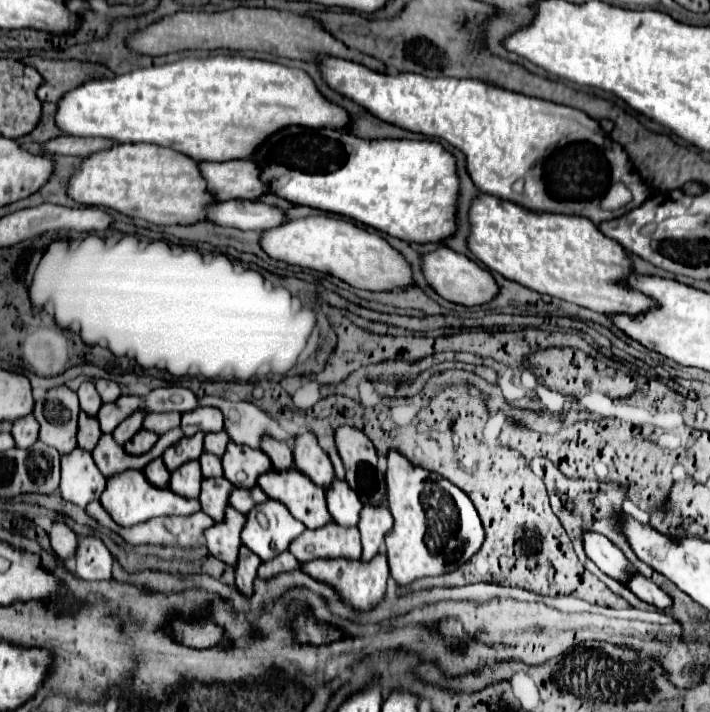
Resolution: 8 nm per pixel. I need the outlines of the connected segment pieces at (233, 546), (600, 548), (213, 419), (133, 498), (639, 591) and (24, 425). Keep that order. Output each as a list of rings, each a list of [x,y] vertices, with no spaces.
[[[228,507],[226,521],[216,523],[214,527],[206,529],[206,533],[204,533],[206,547],[210,549],[210,553],[230,567],[236,567],[236,563],[238,563],[238,553],[242,547],[240,533],[242,533],[244,525],[246,525],[246,515],[238,513],[234,507]]]
[[[584,533],[584,549],[586,555],[612,579],[628,585],[630,579],[640,573],[634,563],[604,535]]]
[[[198,405],[192,411],[182,413],[182,425],[180,425],[184,437],[192,437],[198,431],[202,433],[218,433],[224,429],[222,425],[222,413],[214,407],[202,407]]]
[[[120,473],[118,477],[110,477],[106,491],[100,497],[100,503],[120,527],[134,527],[134,525],[146,523],[154,517],[172,517],[172,515],[186,517],[186,515],[200,511],[198,499],[190,501],[190,499],[178,497],[170,489],[158,489],[158,487],[150,485],[146,481],[146,477],[142,477],[142,473]]]
[[[642,575],[636,577],[636,581],[634,581],[634,585],[630,585],[630,589],[632,589],[642,601],[654,605],[656,609],[660,609],[660,607],[662,607],[662,609],[672,607],[672,597],[670,597],[668,593],[664,593],[656,583],[652,583],[650,579],[646,579],[646,577],[642,577]]]
[[[34,415],[22,417],[12,425],[12,437],[18,449],[30,449],[38,441],[38,423]]]

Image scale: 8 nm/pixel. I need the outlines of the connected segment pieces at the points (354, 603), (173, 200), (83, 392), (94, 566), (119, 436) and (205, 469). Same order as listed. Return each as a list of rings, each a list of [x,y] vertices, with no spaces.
[[[384,553],[374,557],[374,561],[370,561],[370,563],[364,563],[364,561],[312,561],[312,563],[304,563],[302,571],[308,573],[310,577],[314,577],[316,581],[330,585],[340,595],[340,599],[350,609],[356,609],[356,611],[372,611],[374,607],[380,605],[380,601],[386,595],[386,581],[390,575]]]
[[[116,143],[110,149],[84,157],[68,179],[66,193],[76,203],[108,207],[156,225],[190,225],[202,221],[206,205],[214,201],[206,191],[196,161],[174,149],[150,143]]]
[[[82,383],[78,389],[78,399],[80,399],[80,409],[88,415],[88,417],[96,417],[98,409],[102,407],[102,401],[96,393],[94,383]]]
[[[96,537],[80,539],[76,573],[84,581],[112,581],[112,555]]]
[[[142,411],[132,413],[126,421],[122,421],[122,423],[114,429],[114,433],[112,433],[114,441],[116,441],[118,445],[124,445],[126,441],[130,441],[130,437],[134,437],[134,435],[142,429],[142,419],[144,419],[144,413],[142,413]]]
[[[202,453],[200,463],[202,463],[202,475],[206,479],[224,477],[224,469],[222,469],[222,463],[220,463],[218,457],[210,457],[210,453]]]

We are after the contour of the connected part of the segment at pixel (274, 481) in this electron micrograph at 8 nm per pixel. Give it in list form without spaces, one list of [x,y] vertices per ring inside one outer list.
[[[272,469],[258,479],[258,485],[270,499],[286,505],[286,509],[308,529],[320,529],[332,523],[322,489],[306,481],[296,469],[288,469],[286,473]]]

